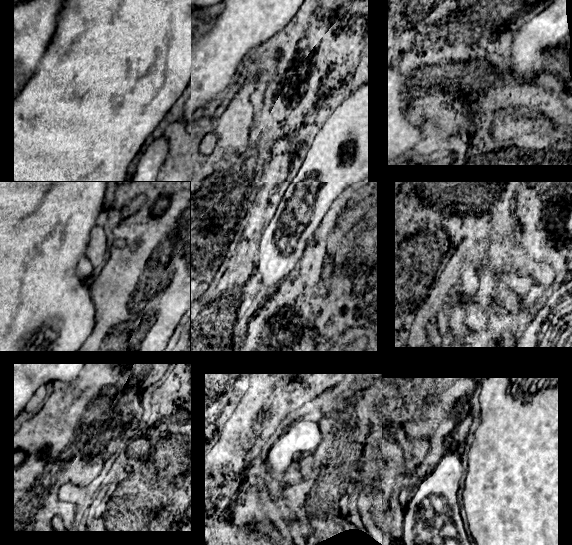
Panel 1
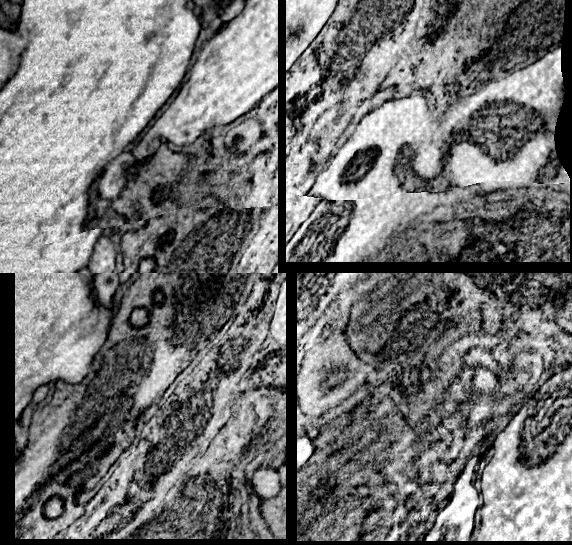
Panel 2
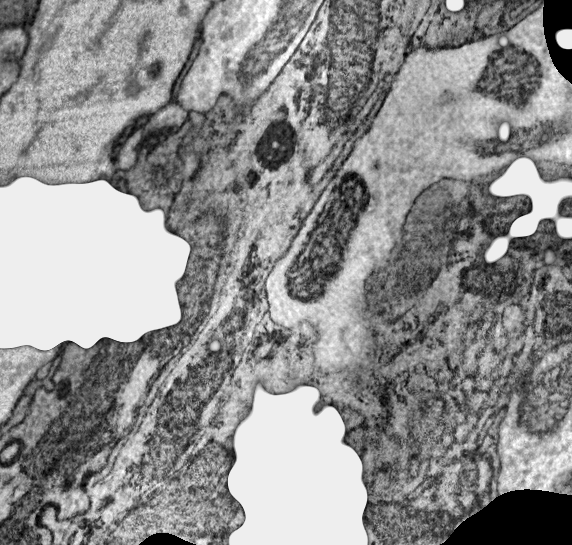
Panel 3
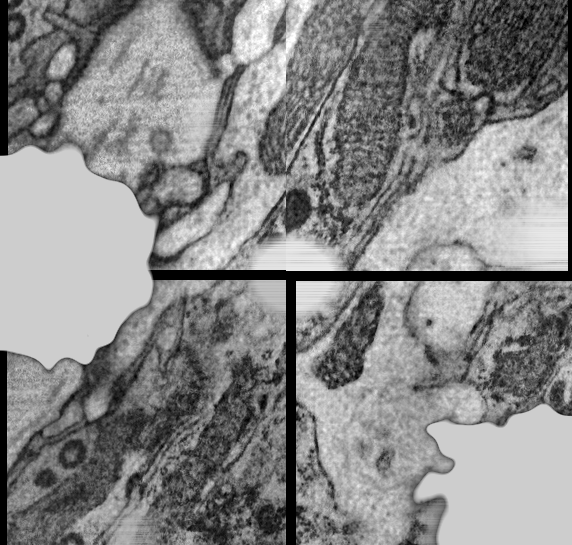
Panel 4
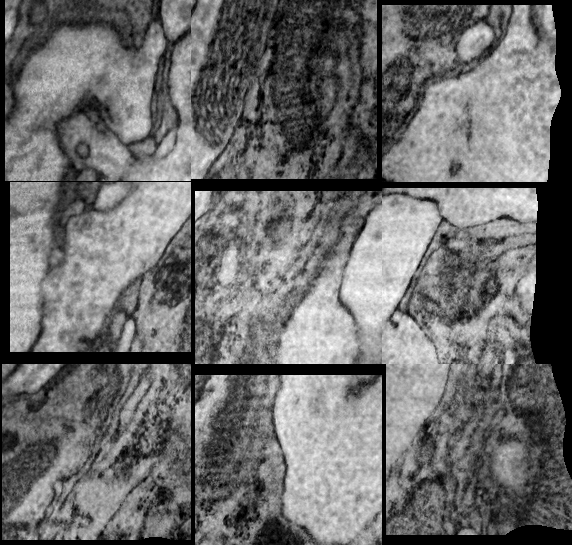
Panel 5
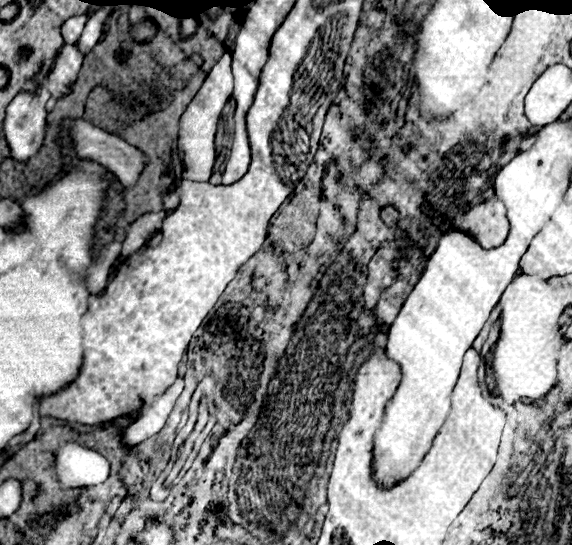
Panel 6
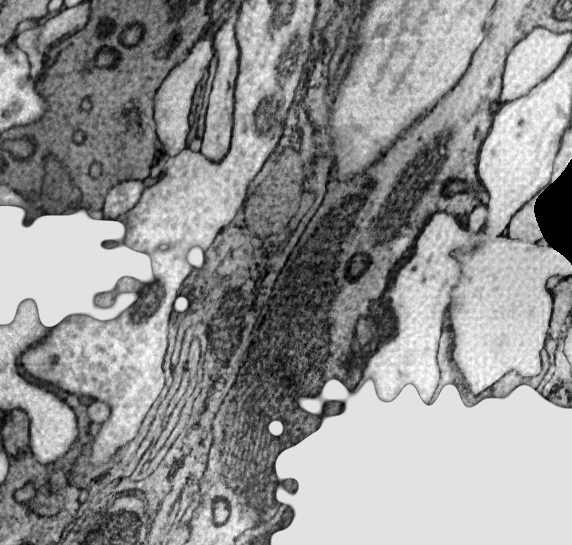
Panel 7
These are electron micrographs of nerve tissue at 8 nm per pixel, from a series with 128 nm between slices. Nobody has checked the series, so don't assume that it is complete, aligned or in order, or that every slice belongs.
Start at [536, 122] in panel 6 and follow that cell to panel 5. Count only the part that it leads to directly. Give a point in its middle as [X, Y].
[473, 40]

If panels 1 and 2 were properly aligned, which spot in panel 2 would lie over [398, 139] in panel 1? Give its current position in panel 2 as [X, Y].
[379, 187]

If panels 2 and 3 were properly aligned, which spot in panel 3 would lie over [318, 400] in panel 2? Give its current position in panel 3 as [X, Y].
[323, 361]

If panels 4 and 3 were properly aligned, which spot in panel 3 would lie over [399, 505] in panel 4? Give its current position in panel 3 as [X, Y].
[390, 422]

